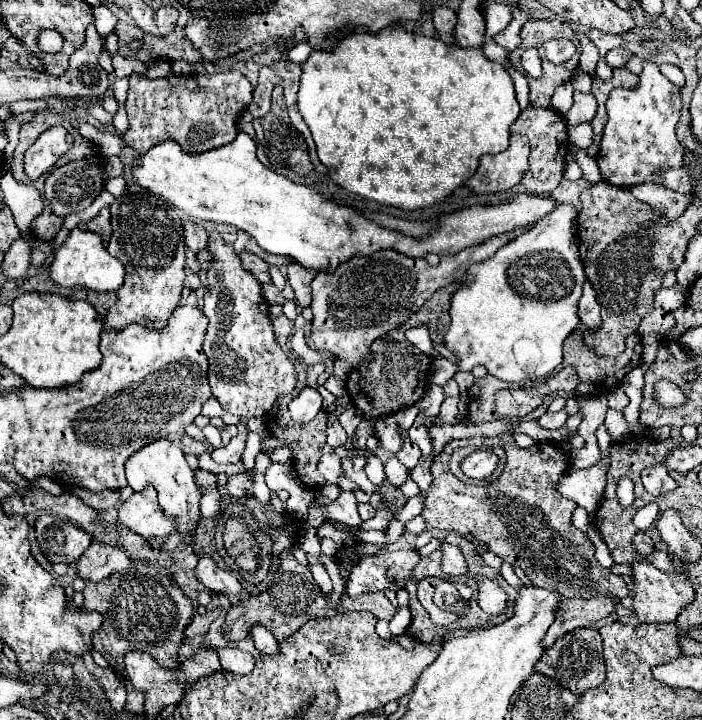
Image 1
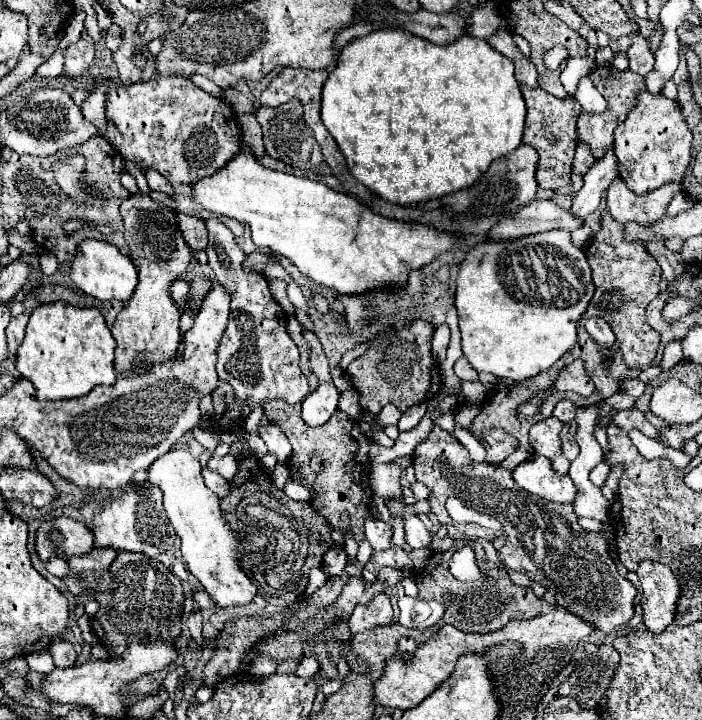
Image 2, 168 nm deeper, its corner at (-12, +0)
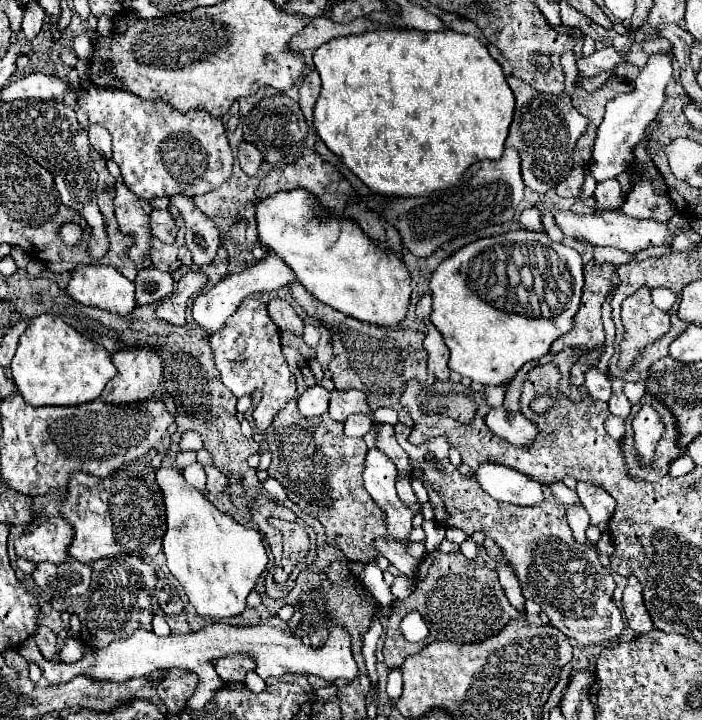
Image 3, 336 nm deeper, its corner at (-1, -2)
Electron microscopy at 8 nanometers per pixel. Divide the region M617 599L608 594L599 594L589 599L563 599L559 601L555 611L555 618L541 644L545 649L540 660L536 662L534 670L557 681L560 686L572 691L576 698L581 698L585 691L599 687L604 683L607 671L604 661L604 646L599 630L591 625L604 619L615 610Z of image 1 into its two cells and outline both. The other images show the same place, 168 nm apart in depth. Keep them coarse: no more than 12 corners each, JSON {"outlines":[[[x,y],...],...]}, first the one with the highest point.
{"outlines":[[[608,594],[559,601],[541,644],[550,649],[577,628],[591,628],[615,610]],[[577,628],[534,670],[581,698],[604,683],[599,630]]]}

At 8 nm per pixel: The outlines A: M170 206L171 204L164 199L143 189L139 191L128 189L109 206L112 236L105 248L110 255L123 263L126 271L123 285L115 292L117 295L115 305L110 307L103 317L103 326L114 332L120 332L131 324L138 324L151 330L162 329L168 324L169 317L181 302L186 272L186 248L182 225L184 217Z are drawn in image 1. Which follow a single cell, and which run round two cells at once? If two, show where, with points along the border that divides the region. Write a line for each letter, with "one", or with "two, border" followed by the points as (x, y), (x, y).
A: one

